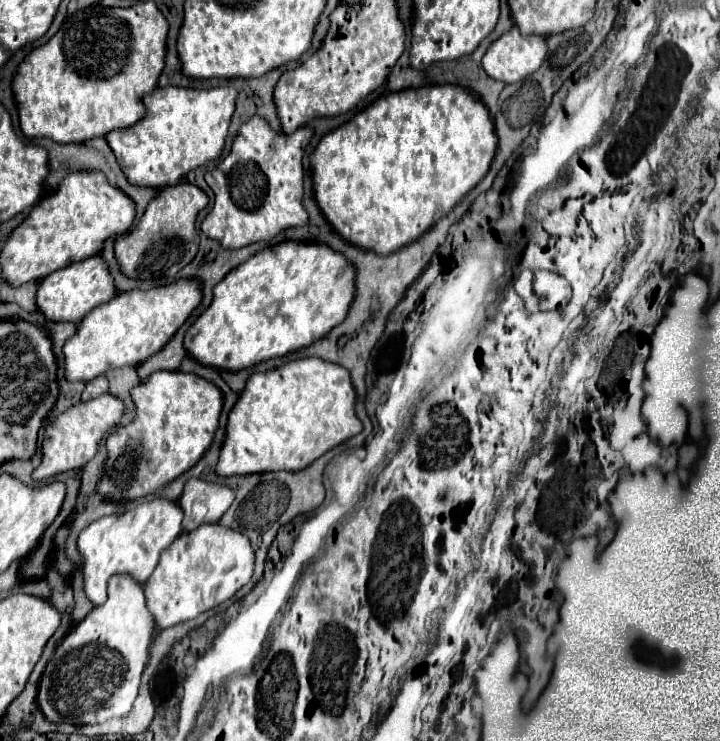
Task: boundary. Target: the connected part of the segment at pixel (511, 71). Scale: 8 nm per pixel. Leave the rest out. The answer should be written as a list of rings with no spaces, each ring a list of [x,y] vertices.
[[[518,27],[496,39],[482,57],[482,69],[496,81],[518,83],[532,75],[548,53],[542,35],[522,35]]]

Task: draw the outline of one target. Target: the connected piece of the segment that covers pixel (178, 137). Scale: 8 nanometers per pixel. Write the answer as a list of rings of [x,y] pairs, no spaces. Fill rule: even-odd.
[[[156,87],[150,95],[150,107],[148,107],[148,95],[144,97],[144,107],[146,107],[146,115],[140,119],[140,123],[134,123],[128,129],[124,127],[124,129],[110,131],[106,135],[106,141],[130,185],[158,189],[166,185],[176,185],[186,177],[188,171],[216,159],[222,153],[228,135],[228,125],[236,109],[236,89],[234,87],[214,87],[214,89]]]

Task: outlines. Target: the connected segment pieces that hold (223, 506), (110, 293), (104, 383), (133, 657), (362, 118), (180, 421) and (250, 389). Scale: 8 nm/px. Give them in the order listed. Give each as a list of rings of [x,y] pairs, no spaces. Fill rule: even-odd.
[[[188,479],[188,483],[184,485],[184,491],[178,499],[178,505],[184,511],[182,529],[192,531],[198,527],[198,521],[192,515],[192,507],[198,501],[206,505],[204,523],[216,523],[226,513],[226,509],[232,505],[232,497],[234,497],[234,493],[226,485],[208,483],[202,479]]]
[[[94,255],[44,277],[38,285],[36,305],[38,305],[38,311],[42,311],[42,315],[48,321],[80,323],[86,317],[86,313],[90,313],[94,307],[102,303],[108,303],[114,295],[116,295],[116,287],[108,273],[108,265],[100,255]]]
[[[96,377],[96,379],[86,383],[86,389],[82,391],[82,401],[96,399],[96,397],[100,397],[104,393],[108,393],[108,379],[106,377]]]
[[[112,575],[108,601],[94,607],[56,647],[38,683],[38,707],[52,723],[96,725],[132,711],[148,649],[156,635],[144,605],[144,587],[128,575]],[[92,657],[92,663],[88,661]]]
[[[430,85],[430,87],[418,87],[418,89],[402,89],[396,93],[378,99],[376,103],[368,105],[364,111],[360,111],[352,121],[344,123],[342,127],[330,131],[328,135],[322,137],[322,141],[318,143],[318,147],[310,153],[310,165],[312,165],[312,181],[314,181],[314,197],[318,207],[322,209],[324,217],[328,219],[330,227],[334,229],[334,233],[338,233],[344,241],[366,249],[366,251],[374,251],[378,255],[388,255],[398,251],[400,247],[414,243],[424,231],[428,231],[438,219],[446,217],[448,211],[470,191],[478,185],[478,181],[484,177],[484,173],[490,169],[492,157],[496,155],[496,133],[494,133],[494,123],[492,117],[488,113],[488,109],[484,109],[484,103],[478,97],[472,97],[472,93],[468,93],[468,89],[460,89],[456,85]]]
[[[184,371],[152,373],[152,377],[132,389],[132,401],[136,417],[106,439],[108,459],[102,467],[102,479],[96,485],[96,491],[110,503],[146,497],[194,467],[212,443],[222,409],[220,389]]]
[[[296,359],[280,369],[266,373],[254,373],[246,381],[246,389],[240,393],[236,405],[228,415],[226,439],[220,449],[220,459],[216,463],[216,473],[220,477],[250,475],[264,471],[302,471],[312,465],[326,451],[344,443],[346,439],[362,431],[362,423],[354,413],[356,391],[350,381],[348,369],[328,363],[324,359]]]

